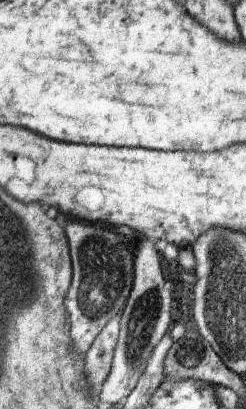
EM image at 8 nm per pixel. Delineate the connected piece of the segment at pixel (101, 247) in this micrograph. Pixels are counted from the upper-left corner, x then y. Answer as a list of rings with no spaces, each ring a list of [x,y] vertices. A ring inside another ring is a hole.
[[[68,222],[68,226],[64,228],[70,242],[70,256],[74,268],[74,278],[66,296],[66,306],[72,324],[72,342],[78,352],[86,352],[98,333],[108,324],[108,320],[112,320],[116,314],[123,311],[132,288],[134,255],[128,250],[128,226],[119,228],[120,232],[122,229],[123,238],[120,238],[119,232],[113,232],[115,227],[104,224]],[[82,304],[86,304],[88,308],[82,308]]]

